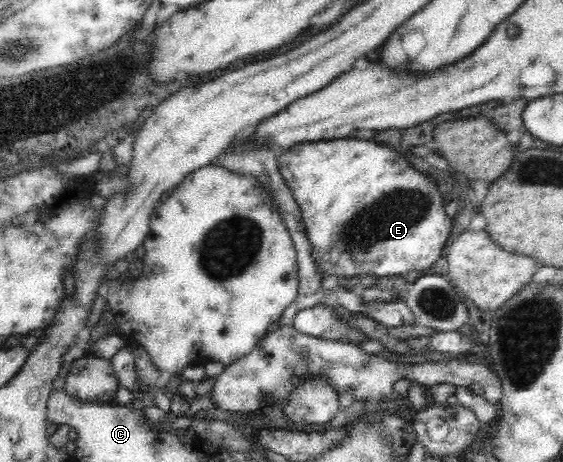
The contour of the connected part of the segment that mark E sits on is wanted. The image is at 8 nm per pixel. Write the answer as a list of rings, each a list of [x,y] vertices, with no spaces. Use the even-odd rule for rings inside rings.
[[[347,137],[341,139],[303,142],[278,155],[278,168],[284,182],[291,189],[299,210],[308,243],[322,277],[357,277],[357,275],[403,275],[409,271],[422,274],[441,257],[452,232],[453,217],[446,210],[445,195],[425,173],[415,169],[409,160],[386,146],[371,139]]]

